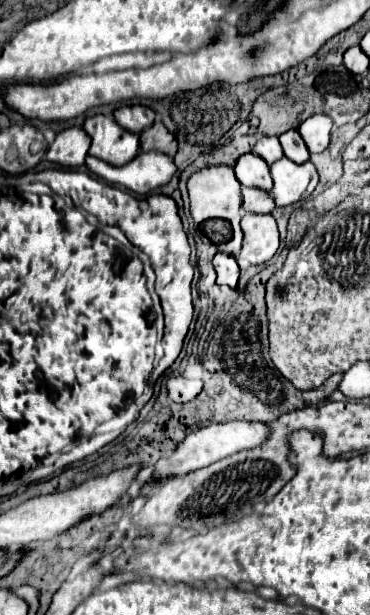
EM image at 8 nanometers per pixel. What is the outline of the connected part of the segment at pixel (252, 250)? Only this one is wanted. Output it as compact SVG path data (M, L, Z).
M244 214L242 232L244 242L240 256L246 258L250 264L268 262L276 254L280 238L272 214Z

